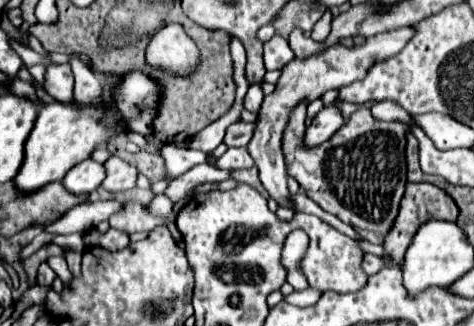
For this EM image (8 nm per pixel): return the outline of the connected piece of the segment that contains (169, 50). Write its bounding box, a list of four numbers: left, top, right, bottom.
[146,24,198,74]

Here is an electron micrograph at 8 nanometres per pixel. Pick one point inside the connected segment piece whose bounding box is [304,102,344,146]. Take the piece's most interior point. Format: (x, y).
(329, 119)

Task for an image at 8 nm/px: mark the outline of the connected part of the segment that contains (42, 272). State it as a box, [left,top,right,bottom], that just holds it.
[37,262,56,285]

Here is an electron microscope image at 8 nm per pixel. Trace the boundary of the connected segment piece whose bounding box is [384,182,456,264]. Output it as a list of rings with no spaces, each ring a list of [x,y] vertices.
[[[426,182],[408,184],[406,192],[404,192],[404,198],[402,198],[402,204],[400,204],[400,214],[398,214],[398,218],[394,222],[394,228],[390,230],[390,234],[386,236],[386,242],[384,242],[384,248],[392,258],[392,262],[386,260],[386,264],[394,264],[394,262],[402,260],[402,256],[408,250],[414,234],[418,232],[418,228],[424,222],[428,222],[428,220],[456,220],[454,206],[456,206],[456,202],[444,190],[440,190],[434,184],[426,184]]]

